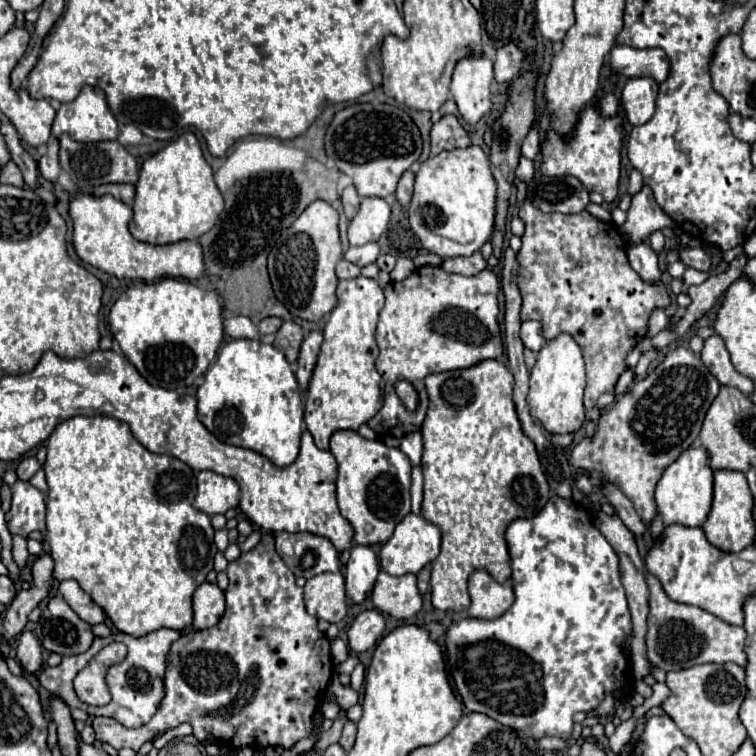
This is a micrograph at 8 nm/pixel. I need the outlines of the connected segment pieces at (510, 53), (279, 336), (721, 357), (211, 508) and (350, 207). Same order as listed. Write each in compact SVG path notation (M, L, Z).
M506 44L506 48L496 50L494 80L510 82L514 76L520 74L522 66L524 66L524 52L516 44Z
M288 320L280 326L280 330L276 332L276 338L274 338L274 346L286 356L288 362L296 362L298 358L298 350L300 350L300 344L302 344L302 338L304 338L304 332L302 328Z
M718 334L710 336L704 340L704 348L700 352L702 362L706 364L706 368L710 370L710 374L724 386L734 386L738 388L742 394L750 396L754 392L754 382L750 378L744 378L742 374L738 374L730 362L730 356L724 348L724 342Z
M204 470L198 474L198 492L194 500L194 508L214 516L224 514L226 510L238 506L240 488L234 478Z
M354 186L344 188L344 192L342 192L342 206L344 206L346 218L350 220L350 218L356 214L358 206L360 206L360 196L358 196L358 192L356 192Z

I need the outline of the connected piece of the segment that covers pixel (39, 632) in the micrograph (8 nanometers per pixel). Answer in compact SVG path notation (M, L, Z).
M52 596L48 600L48 606L40 614L40 620L34 628L34 634L46 650L58 652L60 656L82 654L94 640L90 624L80 620L62 596Z

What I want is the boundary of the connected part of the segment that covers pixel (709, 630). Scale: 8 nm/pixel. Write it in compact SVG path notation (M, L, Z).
M646 574L646 584L650 588L646 656L652 666L668 672L668 670L684 670L706 662L716 662L716 664L736 662L740 666L746 664L744 628L732 626L702 608L670 600L662 590L658 578L652 574Z

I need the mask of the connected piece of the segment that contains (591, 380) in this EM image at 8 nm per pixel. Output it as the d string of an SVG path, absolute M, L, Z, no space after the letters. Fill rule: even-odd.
M528 200L520 208L520 220L526 230L522 234L522 248L516 254L520 270L518 270L518 288L522 294L522 320L538 320L542 324L542 332L546 340L556 338L562 332L568 332L584 352L586 362L586 390L584 390L584 406L586 410L596 408L596 400L600 394L612 390L624 372L624 356L630 348L634 348L648 332L650 314L656 308L666 310L672 300L664 284L646 282L632 270L624 250L624 238L620 228L612 222L600 222L592 218L586 210L580 214L544 214L534 208Z

